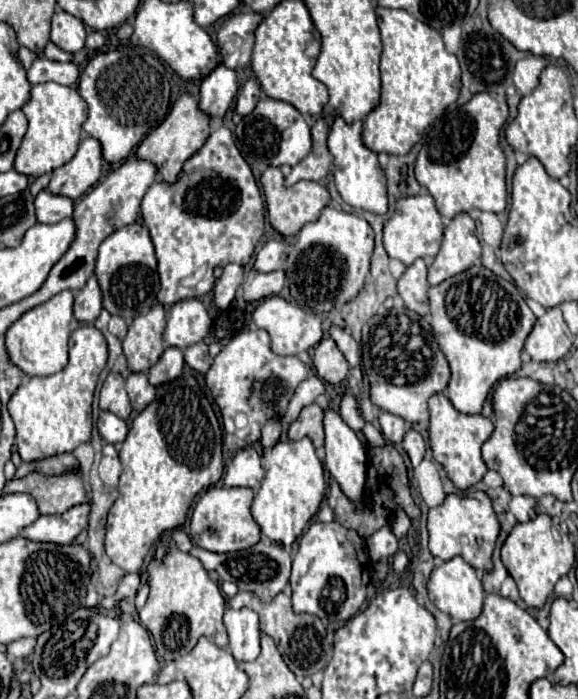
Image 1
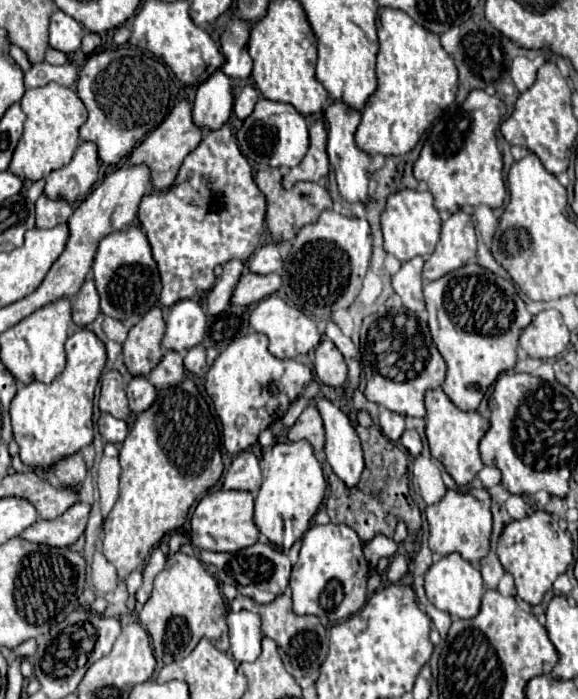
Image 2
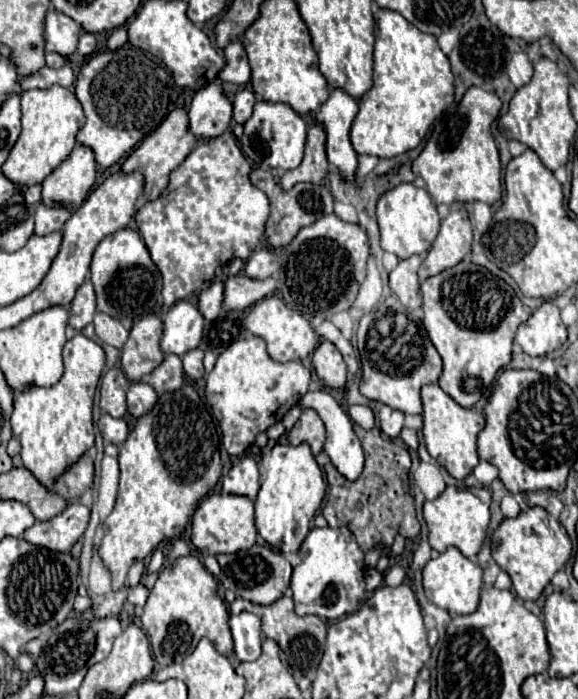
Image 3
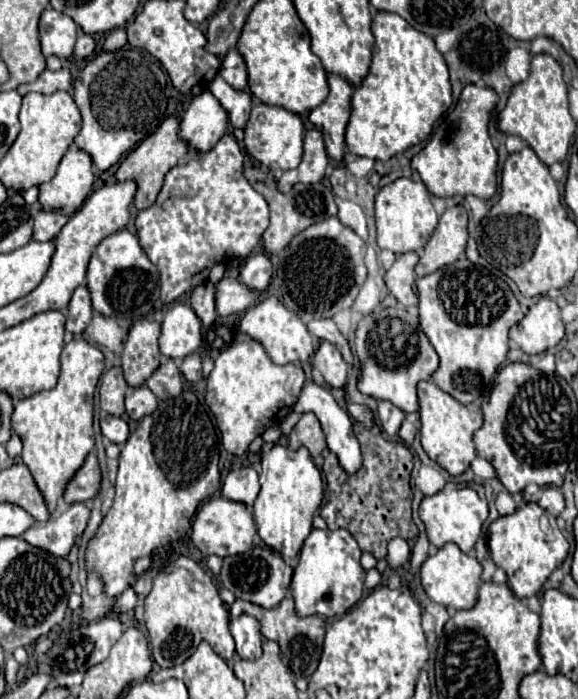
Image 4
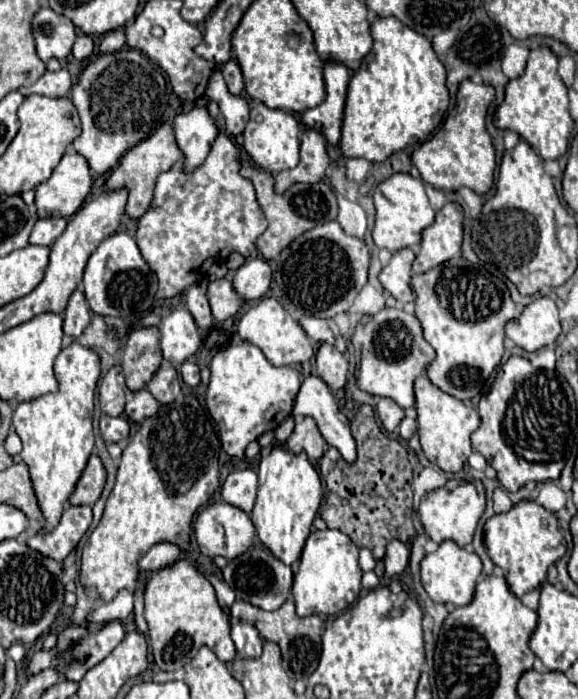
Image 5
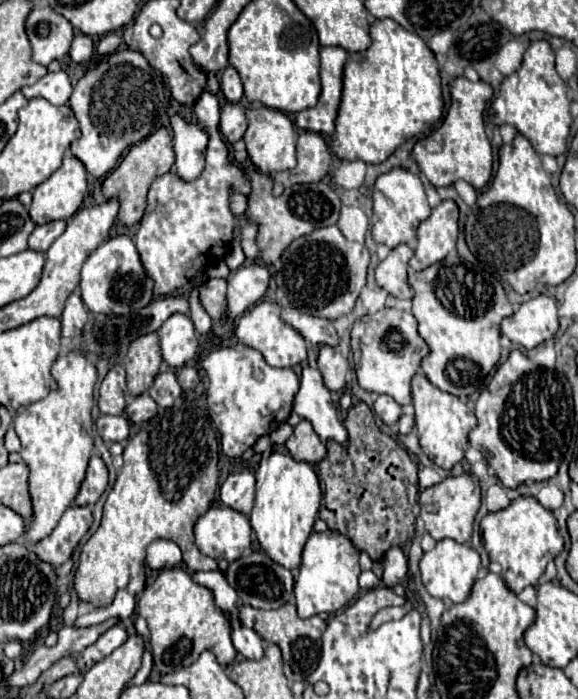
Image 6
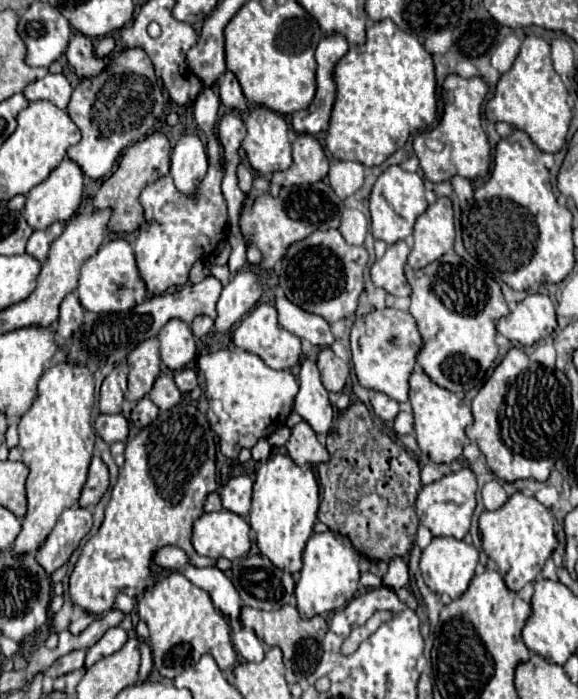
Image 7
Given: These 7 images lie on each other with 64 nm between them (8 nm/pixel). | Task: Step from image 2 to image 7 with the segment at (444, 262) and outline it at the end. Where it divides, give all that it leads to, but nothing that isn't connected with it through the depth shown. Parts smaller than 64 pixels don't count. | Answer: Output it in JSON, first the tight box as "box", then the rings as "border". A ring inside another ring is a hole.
{"box":[408,198,454,268],"border":[[[436,198],[434,204],[418,216],[414,224],[414,248],[410,250],[408,264],[424,268],[438,260],[452,248],[454,242],[454,212],[450,198]]]}

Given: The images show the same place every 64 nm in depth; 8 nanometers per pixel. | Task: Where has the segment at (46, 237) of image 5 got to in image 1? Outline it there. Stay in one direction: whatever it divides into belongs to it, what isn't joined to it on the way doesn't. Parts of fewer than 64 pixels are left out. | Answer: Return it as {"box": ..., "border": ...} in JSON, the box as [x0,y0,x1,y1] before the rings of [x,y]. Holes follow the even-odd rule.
{"box":[36,190,74,224],"border":[[[42,190],[36,196],[36,218],[40,224],[56,224],[74,212],[74,202],[66,196],[50,194],[48,190]]]}

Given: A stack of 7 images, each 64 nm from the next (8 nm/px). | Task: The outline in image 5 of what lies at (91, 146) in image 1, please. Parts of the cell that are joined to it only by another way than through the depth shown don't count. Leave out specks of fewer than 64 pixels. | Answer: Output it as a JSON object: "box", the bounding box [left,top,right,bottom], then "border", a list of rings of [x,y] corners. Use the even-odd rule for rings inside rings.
{"box":[34,148,92,218],"border":[[[68,148],[62,162],[54,168],[52,176],[36,188],[34,204],[38,218],[70,218],[82,206],[84,198],[90,192],[90,186],[92,178],[86,160]]]}

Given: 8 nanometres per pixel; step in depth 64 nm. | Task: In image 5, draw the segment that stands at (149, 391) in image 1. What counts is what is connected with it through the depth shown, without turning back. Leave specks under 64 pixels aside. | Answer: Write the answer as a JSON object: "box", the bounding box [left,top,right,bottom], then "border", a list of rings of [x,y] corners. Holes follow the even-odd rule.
{"box":[124,390,158,422],"border":[[[138,390],[126,402],[126,410],[124,412],[126,412],[126,416],[130,420],[142,422],[148,416],[154,416],[158,412],[158,402],[156,402],[156,398],[148,390]]]}

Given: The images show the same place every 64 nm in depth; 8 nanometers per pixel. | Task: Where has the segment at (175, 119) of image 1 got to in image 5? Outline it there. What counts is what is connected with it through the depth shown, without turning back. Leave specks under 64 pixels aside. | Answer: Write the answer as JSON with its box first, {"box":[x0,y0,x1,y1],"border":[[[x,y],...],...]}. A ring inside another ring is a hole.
{"box":[106,124,182,220],"border":[[[162,124],[150,138],[142,140],[140,144],[136,144],[132,150],[126,152],[126,156],[122,158],[120,166],[110,174],[110,178],[106,180],[106,188],[108,190],[122,190],[128,188],[128,202],[126,202],[126,216],[132,220],[138,220],[152,202],[152,190],[154,190],[154,182],[158,178],[158,174],[170,170],[178,160],[182,158],[176,140],[174,140],[174,130],[170,124]]]}

